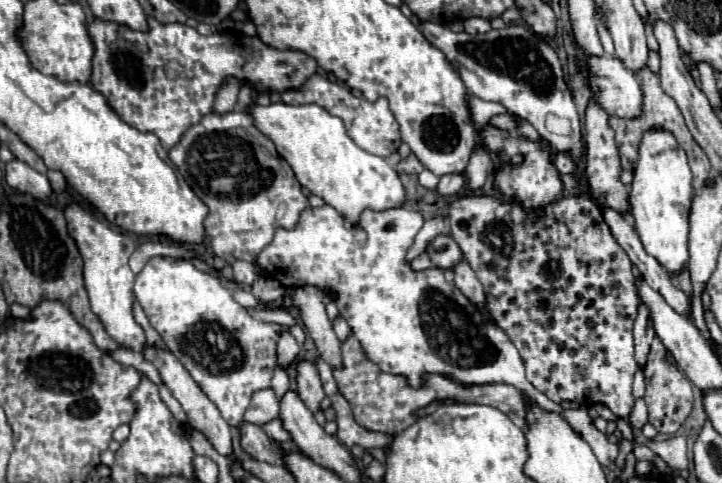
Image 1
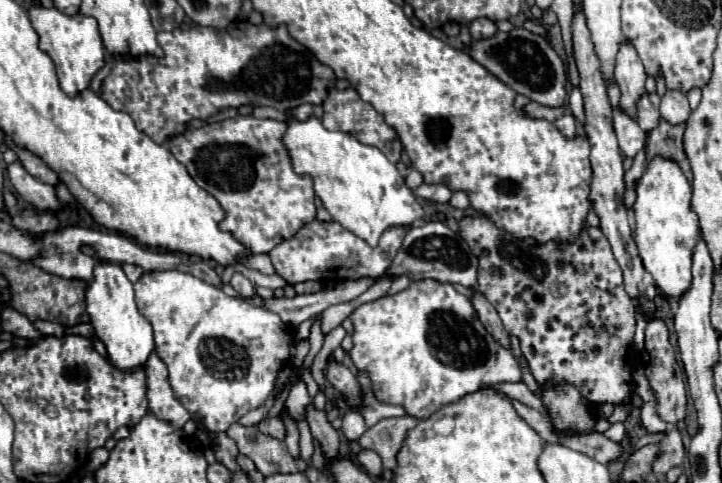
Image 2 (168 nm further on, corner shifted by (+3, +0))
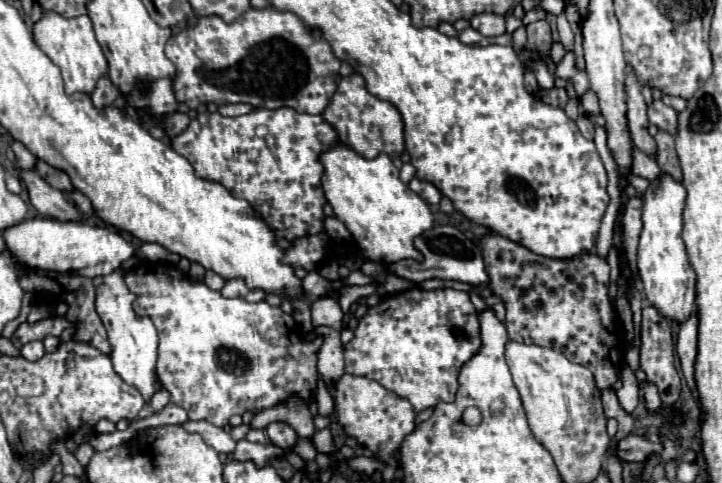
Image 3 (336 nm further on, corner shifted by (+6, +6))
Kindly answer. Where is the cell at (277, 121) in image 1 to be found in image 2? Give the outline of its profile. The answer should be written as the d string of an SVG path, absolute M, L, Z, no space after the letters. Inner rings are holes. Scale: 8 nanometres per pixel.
M309 116L305 122L291 118L287 120L283 144L291 156L293 170L301 176L311 176L315 194L321 198L331 218L355 236L367 240L369 246L375 246L389 226L411 226L415 220L423 218L423 208L415 194L405 186L395 164L389 162L383 152L361 144L349 132L331 132L317 116Z

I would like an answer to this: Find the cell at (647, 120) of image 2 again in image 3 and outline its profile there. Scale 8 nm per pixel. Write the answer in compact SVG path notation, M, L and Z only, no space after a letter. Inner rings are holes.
M654 100L652 106L648 108L648 120L664 132L676 134L678 130L678 112L660 100Z

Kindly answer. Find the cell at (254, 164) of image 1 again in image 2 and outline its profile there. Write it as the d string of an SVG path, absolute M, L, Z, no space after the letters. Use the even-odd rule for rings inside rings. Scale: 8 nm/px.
M235 116L195 130L185 130L169 140L171 154L225 210L219 228L229 232L251 254L269 252L275 244L291 238L303 224L315 218L311 178L293 172L291 158L281 142L283 132L283 122Z

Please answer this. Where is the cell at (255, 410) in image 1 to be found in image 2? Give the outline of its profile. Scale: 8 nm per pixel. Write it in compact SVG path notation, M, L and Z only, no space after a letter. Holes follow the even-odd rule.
M279 416L263 418L257 426L259 426L259 430L261 430L263 434L275 436L275 438L279 438L279 440L283 440L283 438L285 438L285 426L283 426L283 422L281 422L281 418L279 418Z

